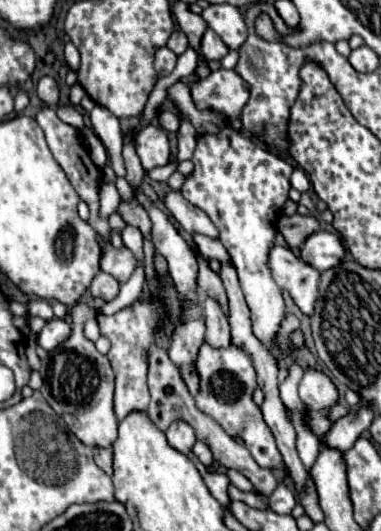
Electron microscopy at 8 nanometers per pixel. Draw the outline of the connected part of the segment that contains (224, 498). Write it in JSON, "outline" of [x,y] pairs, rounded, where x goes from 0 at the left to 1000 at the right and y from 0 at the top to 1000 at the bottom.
{"outline":[[[501,849],[496,853],[496,861],[512,868],[512,876],[517,876],[517,883],[528,887],[528,895],[533,895],[533,902],[538,902],[538,913],[549,917],[549,925],[559,928],[559,936],[580,947],[580,951],[591,951],[596,959],[601,959],[601,951],[606,951],[606,940],[601,940],[601,928],[596,928],[596,917],[601,917],[601,898],[596,895],[580,895],[580,891],[559,891],[559,895],[549,895],[543,887],[538,887],[538,876],[512,861],[512,853]]]}

